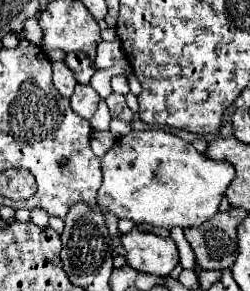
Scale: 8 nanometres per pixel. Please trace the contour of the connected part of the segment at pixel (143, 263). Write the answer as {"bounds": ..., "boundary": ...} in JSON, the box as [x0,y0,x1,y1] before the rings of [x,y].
{"bounds":[123,228,179,274],"boundary":[[[137,228],[123,236],[125,260],[131,268],[145,274],[169,274],[179,264],[179,252],[171,238],[139,232]]]}

